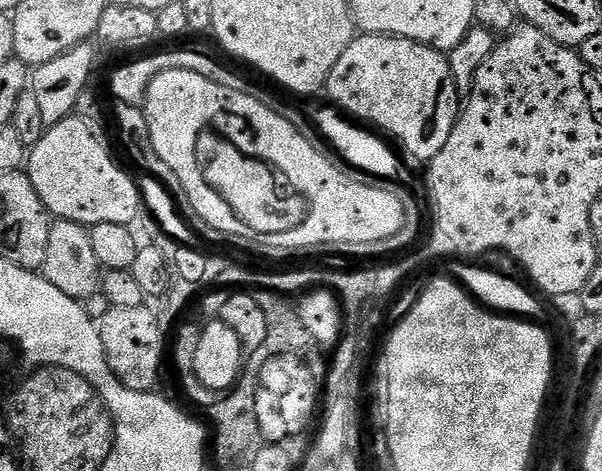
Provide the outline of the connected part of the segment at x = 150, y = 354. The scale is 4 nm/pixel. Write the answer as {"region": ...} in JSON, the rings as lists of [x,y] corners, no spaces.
{"region":[[[147,304],[138,307],[111,307],[105,317],[98,322],[108,366],[125,387],[139,393],[150,393],[157,388],[160,364],[164,361],[166,333],[160,327],[157,310],[148,308]]]}

